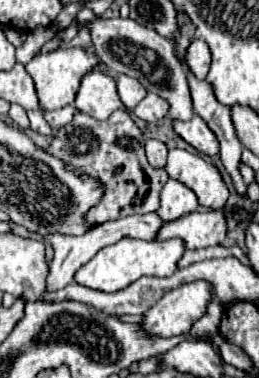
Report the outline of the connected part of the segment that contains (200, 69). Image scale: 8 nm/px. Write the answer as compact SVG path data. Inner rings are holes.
M194 39L192 45L188 47L188 53L186 53L186 63L190 67L190 71L198 77L198 79L204 79L208 69L210 69L210 49L204 41L198 41Z

